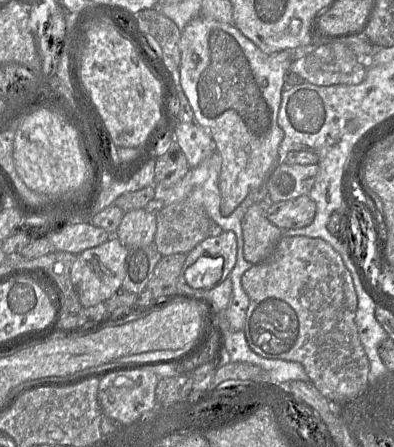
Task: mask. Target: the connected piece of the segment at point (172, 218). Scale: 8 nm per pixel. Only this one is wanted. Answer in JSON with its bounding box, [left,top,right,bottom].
[154,201,223,256]

